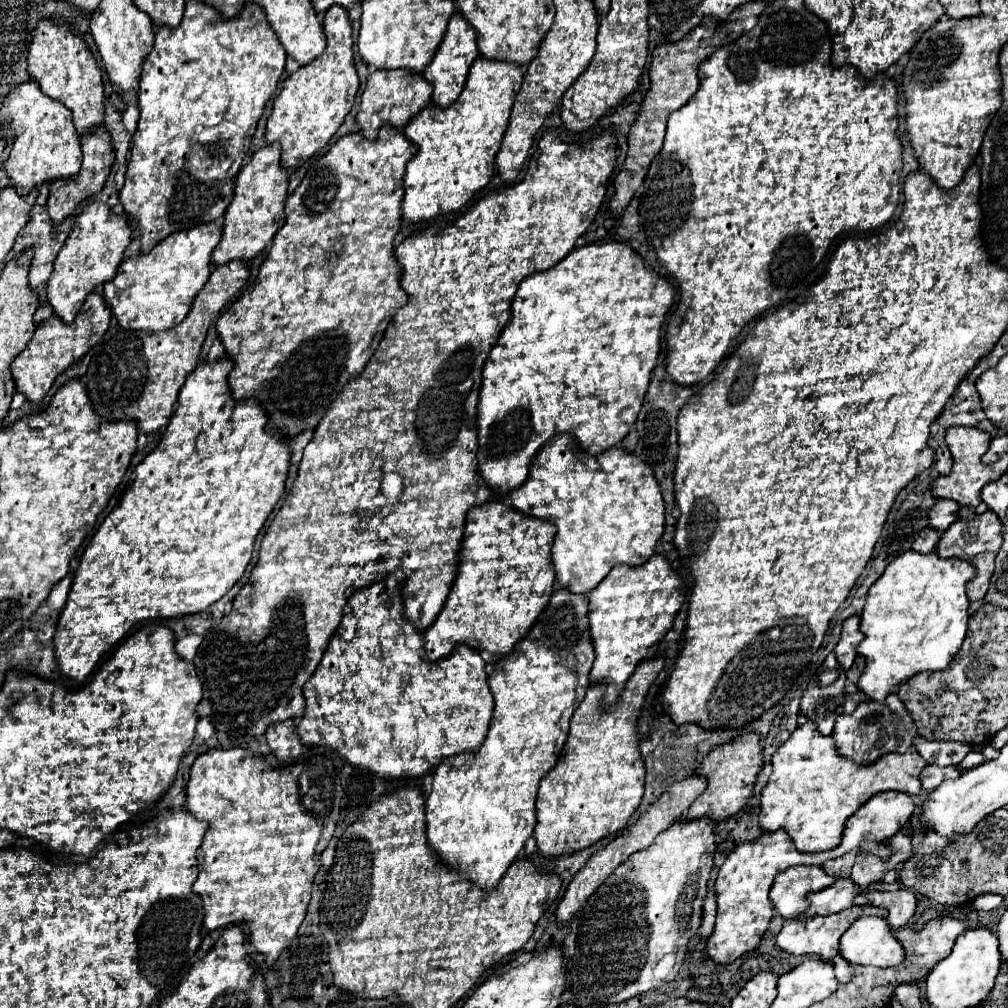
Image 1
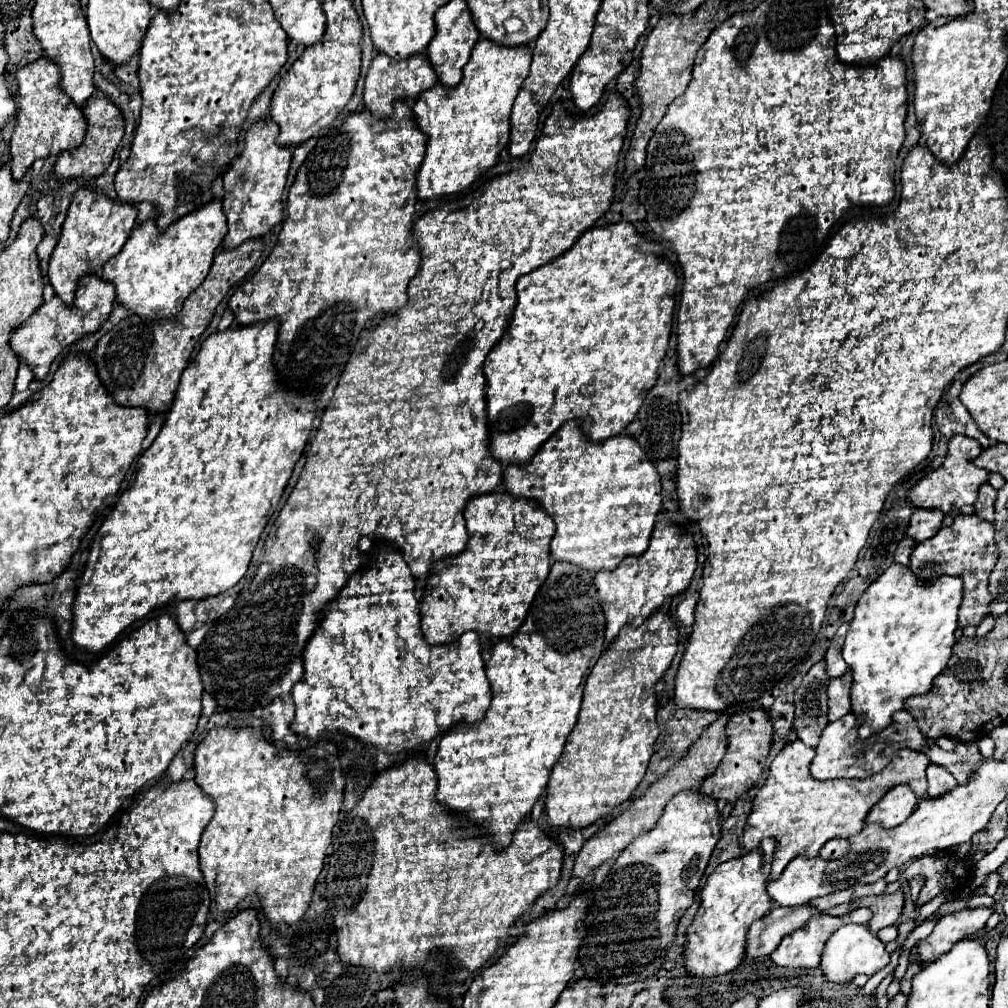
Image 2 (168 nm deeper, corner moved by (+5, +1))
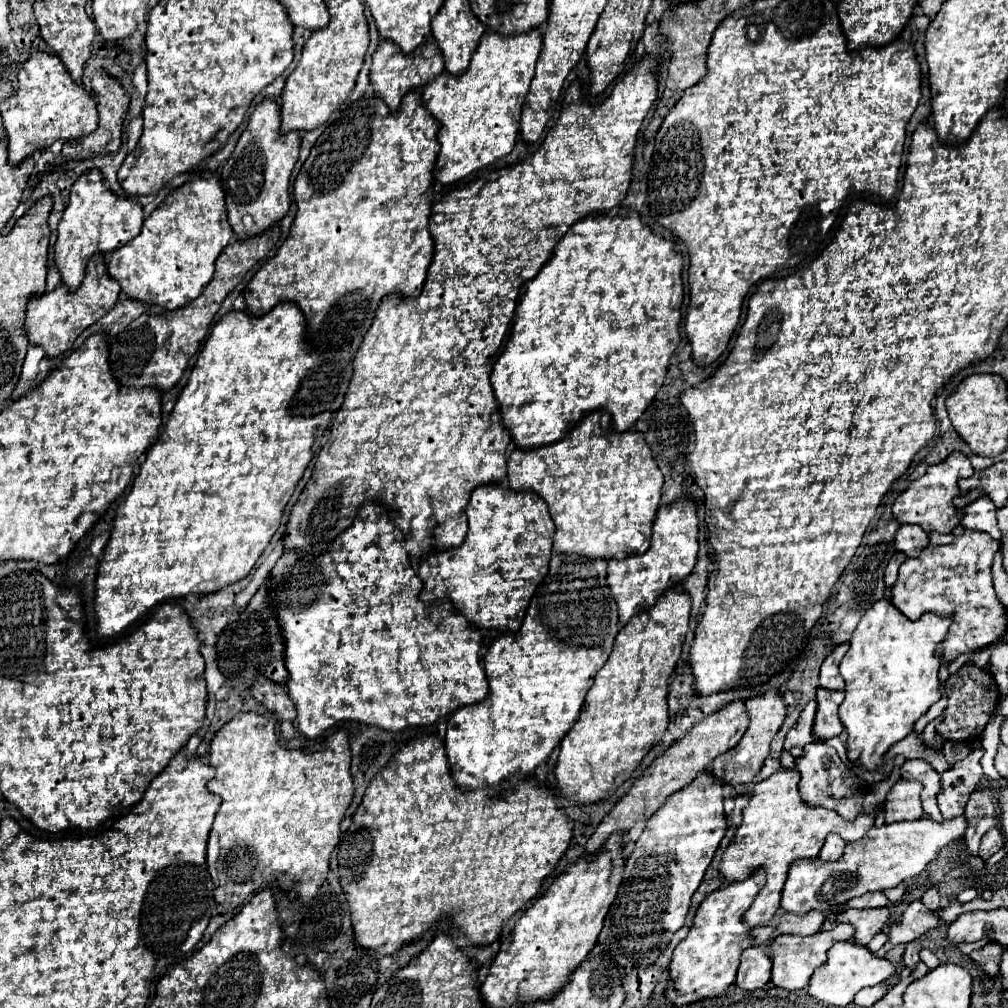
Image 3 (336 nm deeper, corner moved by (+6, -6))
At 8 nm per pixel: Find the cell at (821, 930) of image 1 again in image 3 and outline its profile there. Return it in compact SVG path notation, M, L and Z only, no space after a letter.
M838 924L830 932L816 932L812 936L796 936L796 934L782 934L774 938L774 944L766 948L770 960L772 960L772 982L784 990L800 990L808 986L808 980L812 972L826 962L826 952L828 948L838 942L838 940L850 940L854 936L854 926L852 924Z

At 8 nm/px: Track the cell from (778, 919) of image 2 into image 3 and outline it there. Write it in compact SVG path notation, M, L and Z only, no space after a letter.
M768 940L768 942L762 942L760 946L750 946L742 952L740 968L738 968L738 976L736 976L736 984L742 990L748 992L748 990L762 988L770 980L772 962L766 954L766 946L772 942L774 940Z

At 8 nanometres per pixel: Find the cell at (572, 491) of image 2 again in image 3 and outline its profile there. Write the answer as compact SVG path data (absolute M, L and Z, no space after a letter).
M592 412L584 416L576 428L562 440L538 448L538 452L518 452L514 450L508 458L508 482L514 492L532 490L538 494L550 510L556 524L554 550L558 554L578 554L586 558L602 560L624 560L628 556L644 554L650 546L650 536L642 530L652 528L656 510L660 506L664 476L658 470L650 446L644 442L642 434L636 430L610 432L610 416L606 412Z

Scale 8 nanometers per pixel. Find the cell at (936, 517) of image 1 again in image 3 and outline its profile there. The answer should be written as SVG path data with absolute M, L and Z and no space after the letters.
M902 524L896 532L896 550L904 552L906 556L918 556L922 548L930 544L928 532L922 530L918 524Z

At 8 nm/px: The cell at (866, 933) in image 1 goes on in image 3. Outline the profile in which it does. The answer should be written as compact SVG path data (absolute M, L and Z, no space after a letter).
M844 940L844 942L834 944L828 950L826 964L822 964L820 968L814 970L814 976L810 978L808 994L814 996L816 1000L822 1000L832 1006L846 1006L854 1000L854 996L862 988L876 986L876 984L884 982L886 978L890 978L894 972L896 972L896 968L886 958L878 958L866 946L860 946L852 940Z

